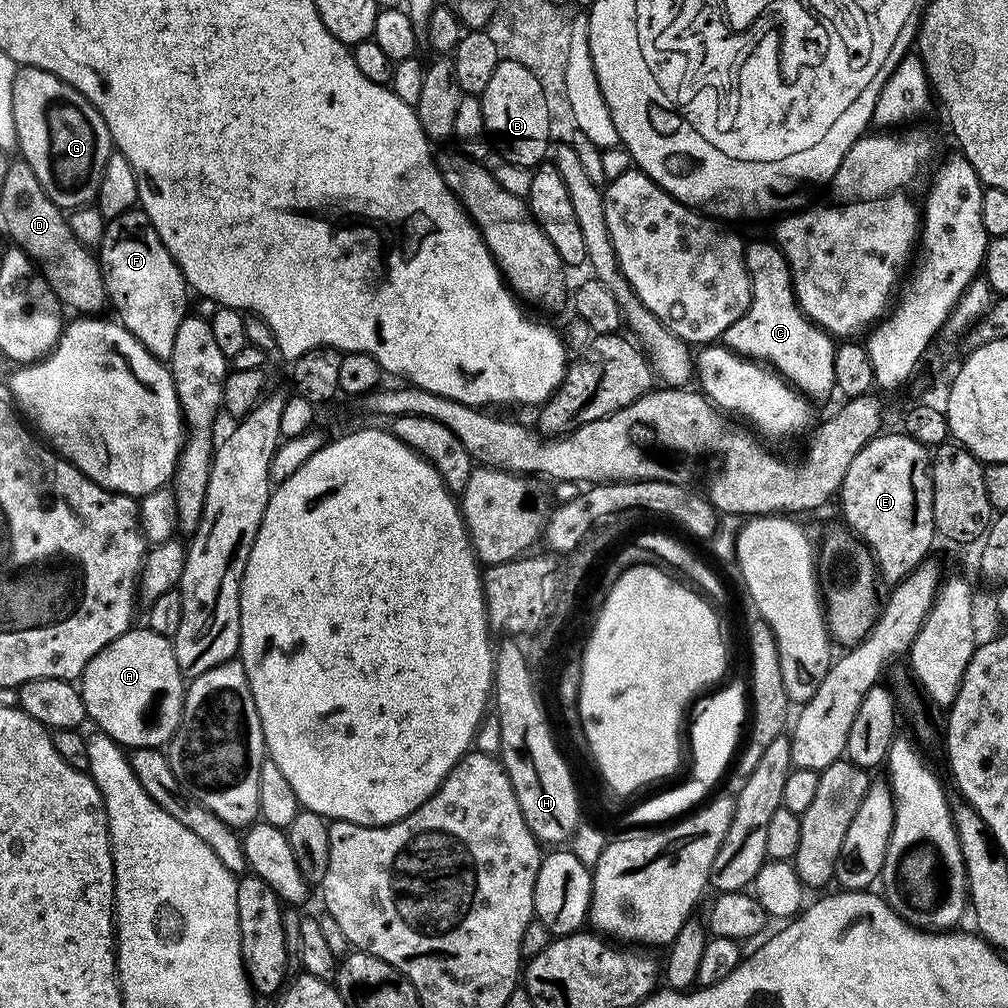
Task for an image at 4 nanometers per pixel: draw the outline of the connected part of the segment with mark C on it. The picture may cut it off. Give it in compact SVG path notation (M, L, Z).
M775 243L748 244L746 248L746 263L748 277L752 279L752 301L748 307L748 314L738 318L734 326L724 331L722 343L725 348L731 348L739 356L747 356L757 362L767 362L785 380L796 385L799 389L829 388L836 383L834 378L834 354L837 345L833 337L829 336L823 328L817 328L800 310L796 303L796 293L792 290L792 272L788 268L786 258L780 253Z

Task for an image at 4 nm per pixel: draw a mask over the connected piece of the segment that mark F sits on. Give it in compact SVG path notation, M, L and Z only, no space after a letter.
M133 210L107 221L98 245L98 259L108 298L111 307L116 307L119 323L134 334L150 354L165 362L171 361L178 326L182 326L184 317L190 312L190 289L182 270L176 265L170 250L166 250L162 238L158 238L147 214Z

